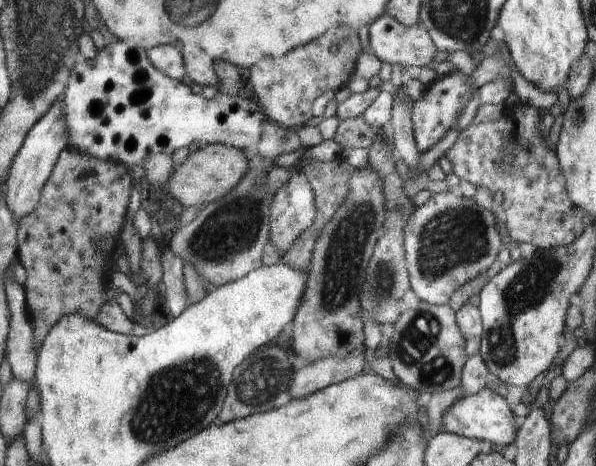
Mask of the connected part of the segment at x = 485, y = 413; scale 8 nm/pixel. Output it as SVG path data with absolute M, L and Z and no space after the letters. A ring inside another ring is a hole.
M482 388L478 393L458 398L442 414L441 431L478 439L478 441L488 441L498 447L510 447L510 443L518 436L514 425L514 413L510 411L506 399L502 399L502 393L486 388Z

